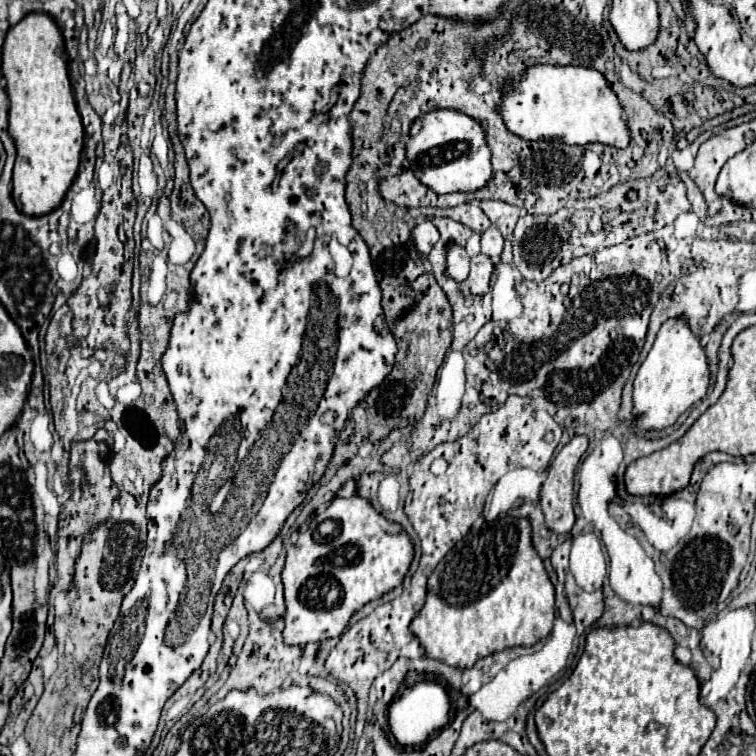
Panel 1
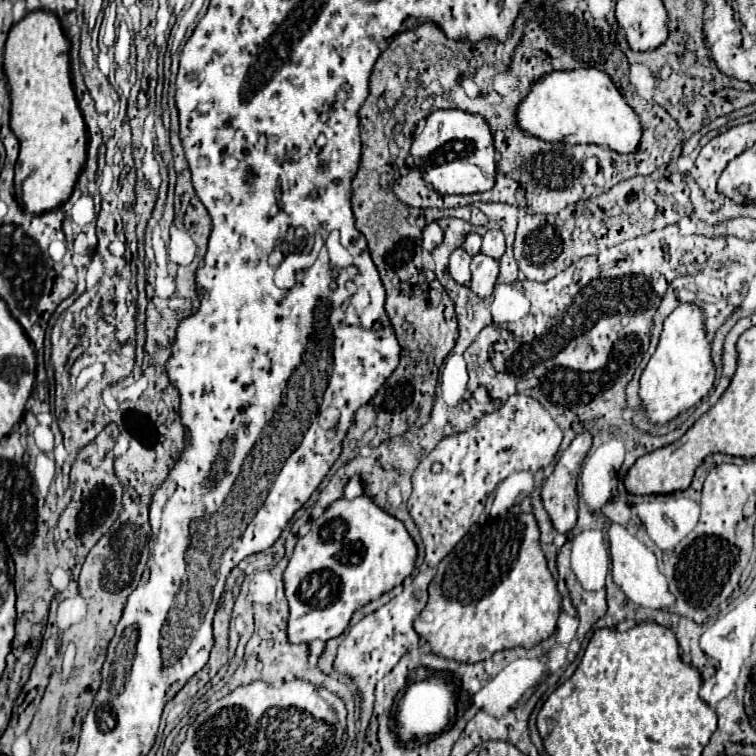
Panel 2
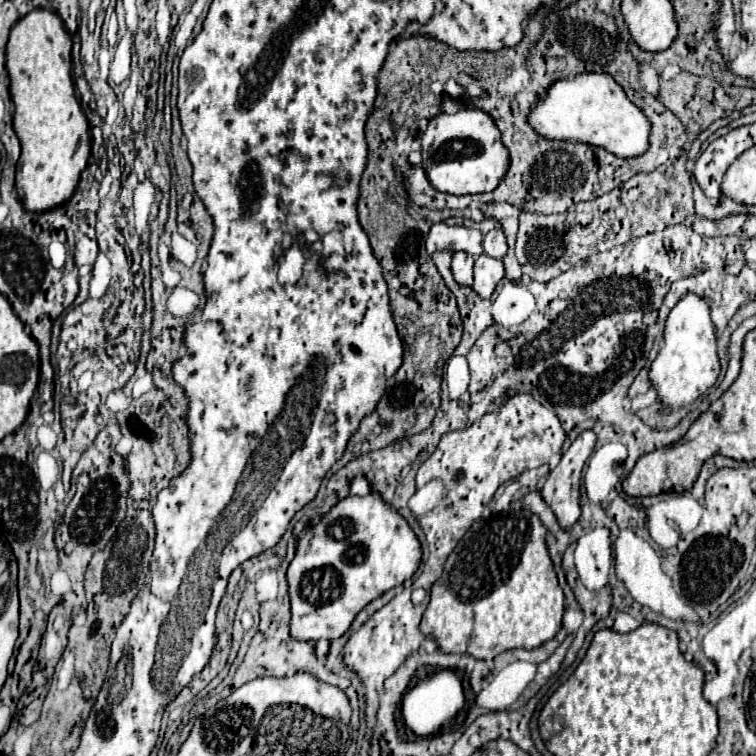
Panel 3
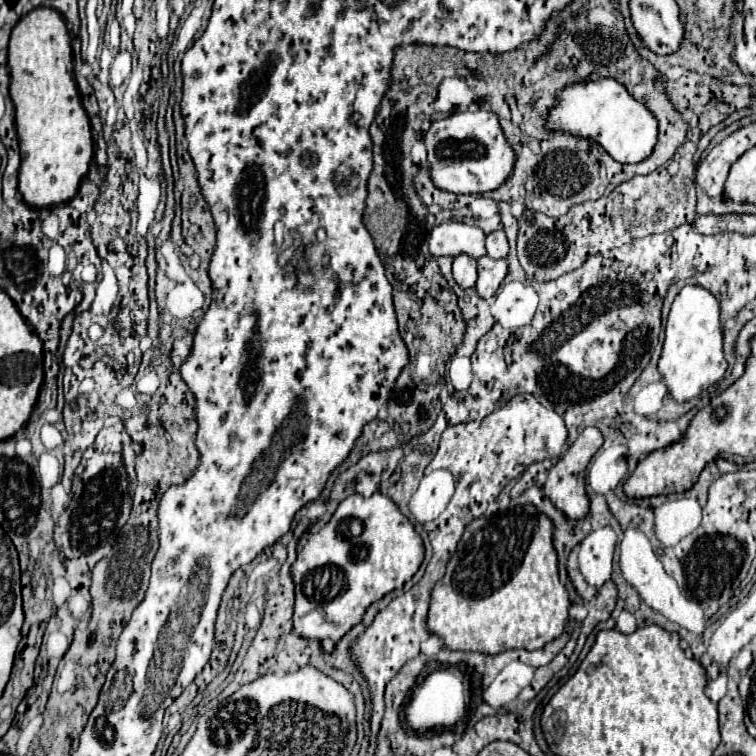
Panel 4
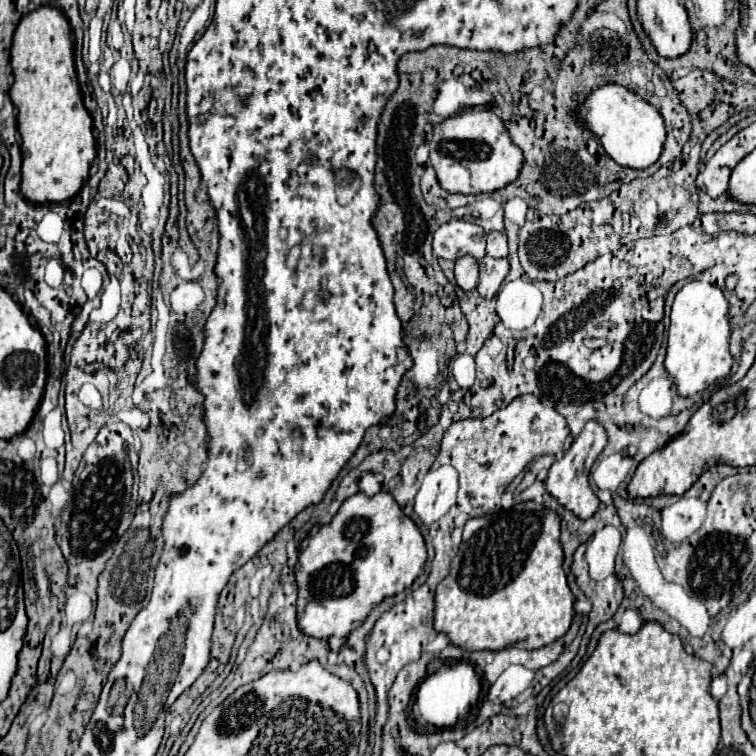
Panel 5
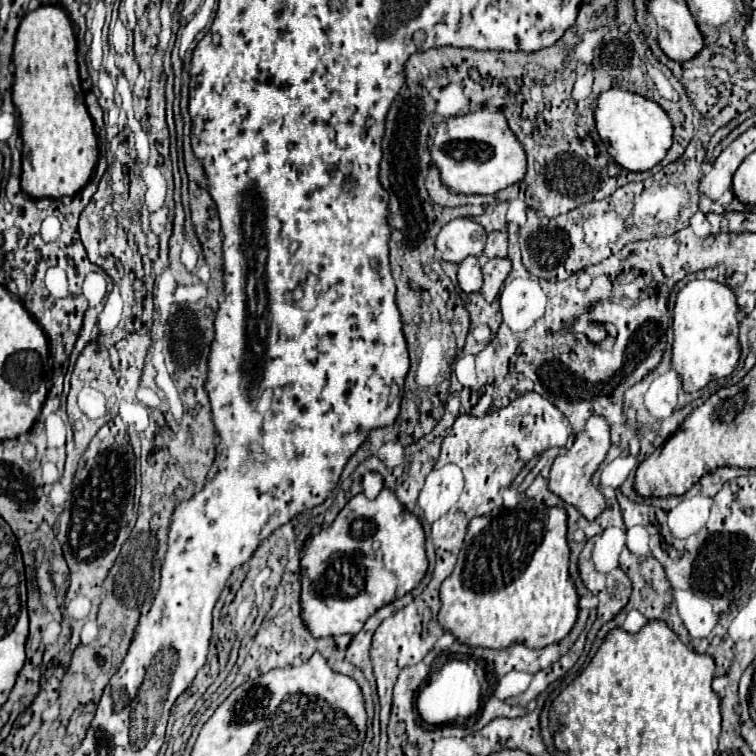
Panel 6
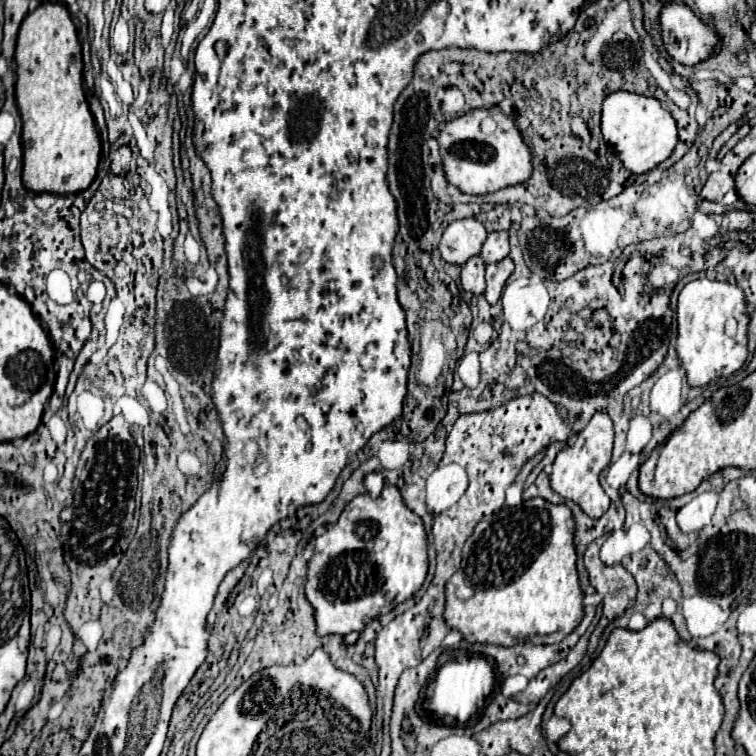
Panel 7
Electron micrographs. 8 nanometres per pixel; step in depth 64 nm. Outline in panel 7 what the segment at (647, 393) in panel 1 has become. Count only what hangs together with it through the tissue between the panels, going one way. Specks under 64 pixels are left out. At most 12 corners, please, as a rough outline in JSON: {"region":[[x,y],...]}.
{"region":[[698,278],[676,308],[676,354],[692,388],[744,366],[736,284]]}

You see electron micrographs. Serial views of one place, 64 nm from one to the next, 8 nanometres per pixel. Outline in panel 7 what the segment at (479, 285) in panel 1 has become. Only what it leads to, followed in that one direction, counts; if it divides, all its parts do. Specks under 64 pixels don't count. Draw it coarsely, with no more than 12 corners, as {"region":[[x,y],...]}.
{"region":[[504,258],[486,266],[488,304],[500,300],[502,288],[514,270],[514,262]]}

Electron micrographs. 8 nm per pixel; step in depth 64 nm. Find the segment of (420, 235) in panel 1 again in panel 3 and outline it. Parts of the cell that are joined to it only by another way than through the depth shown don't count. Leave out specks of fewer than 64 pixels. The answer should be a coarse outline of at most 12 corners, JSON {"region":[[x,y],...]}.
{"region":[[432,224],[426,236],[428,254],[482,254],[482,232],[464,226]]}

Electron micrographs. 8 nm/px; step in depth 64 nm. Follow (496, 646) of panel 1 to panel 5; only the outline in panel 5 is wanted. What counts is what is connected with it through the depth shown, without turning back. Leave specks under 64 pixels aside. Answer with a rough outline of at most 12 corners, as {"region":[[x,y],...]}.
{"region":[[472,518],[436,586],[464,650],[536,650],[574,616],[560,520]]}

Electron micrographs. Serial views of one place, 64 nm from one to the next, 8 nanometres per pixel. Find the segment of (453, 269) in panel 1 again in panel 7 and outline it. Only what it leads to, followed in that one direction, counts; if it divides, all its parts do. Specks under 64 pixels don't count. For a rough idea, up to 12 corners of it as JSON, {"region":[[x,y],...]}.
{"region":[[480,256],[462,264],[462,288],[474,296],[486,288]]}

